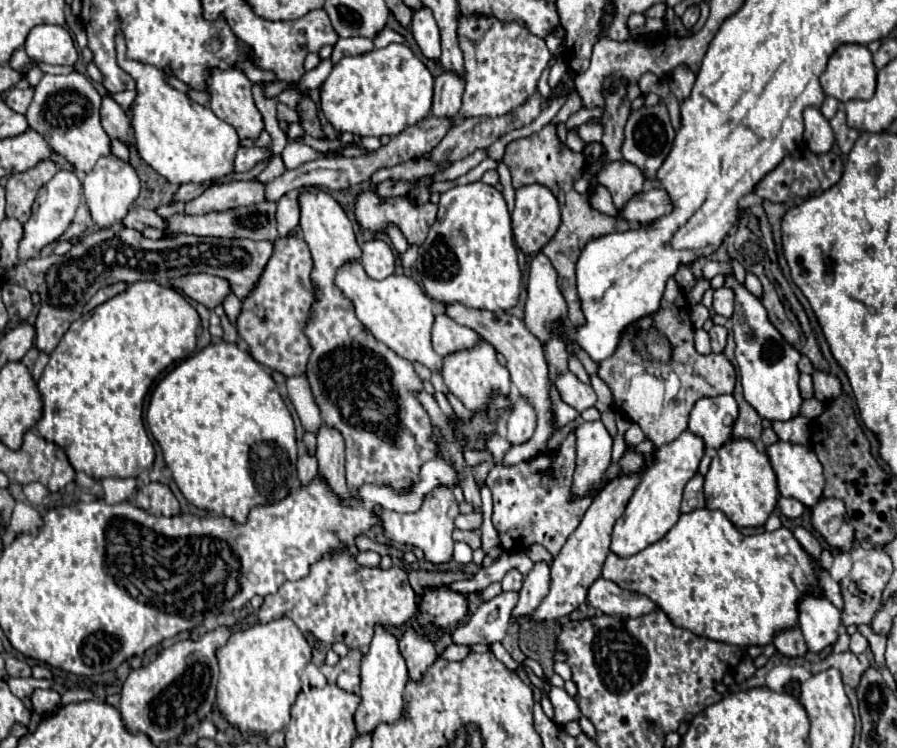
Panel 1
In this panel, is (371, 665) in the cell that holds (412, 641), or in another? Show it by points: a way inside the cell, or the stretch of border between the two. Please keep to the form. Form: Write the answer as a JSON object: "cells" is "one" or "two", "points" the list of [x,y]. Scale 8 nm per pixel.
{"cells":"two","points":[[398,637],[399,650],[401,651],[402,657],[404,657],[404,659],[406,660],[409,681]]}

